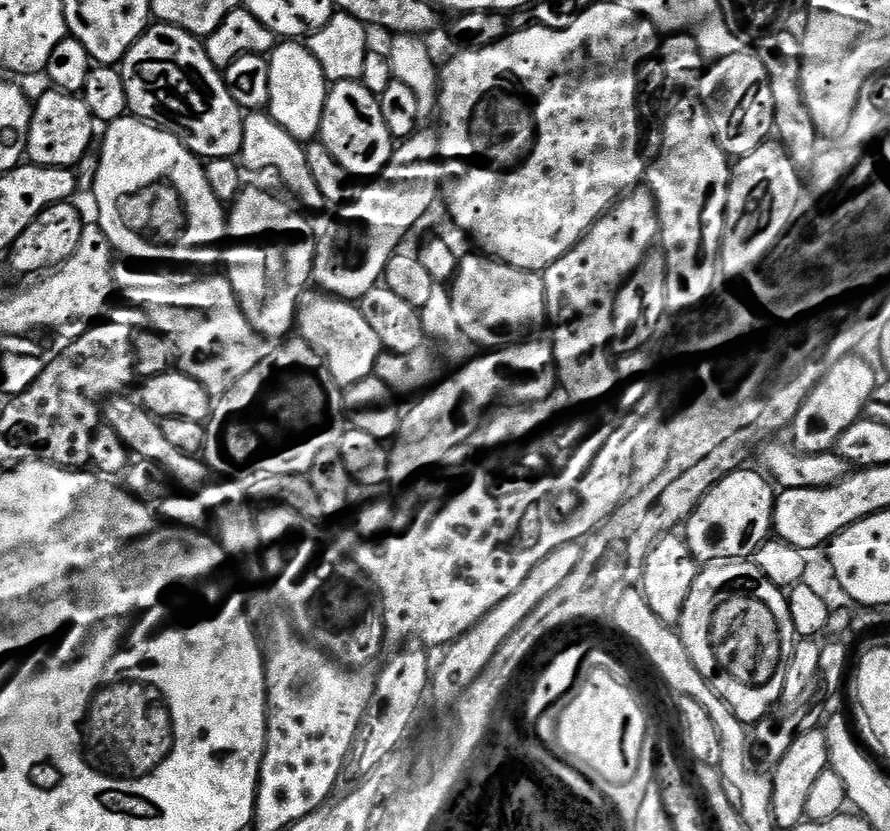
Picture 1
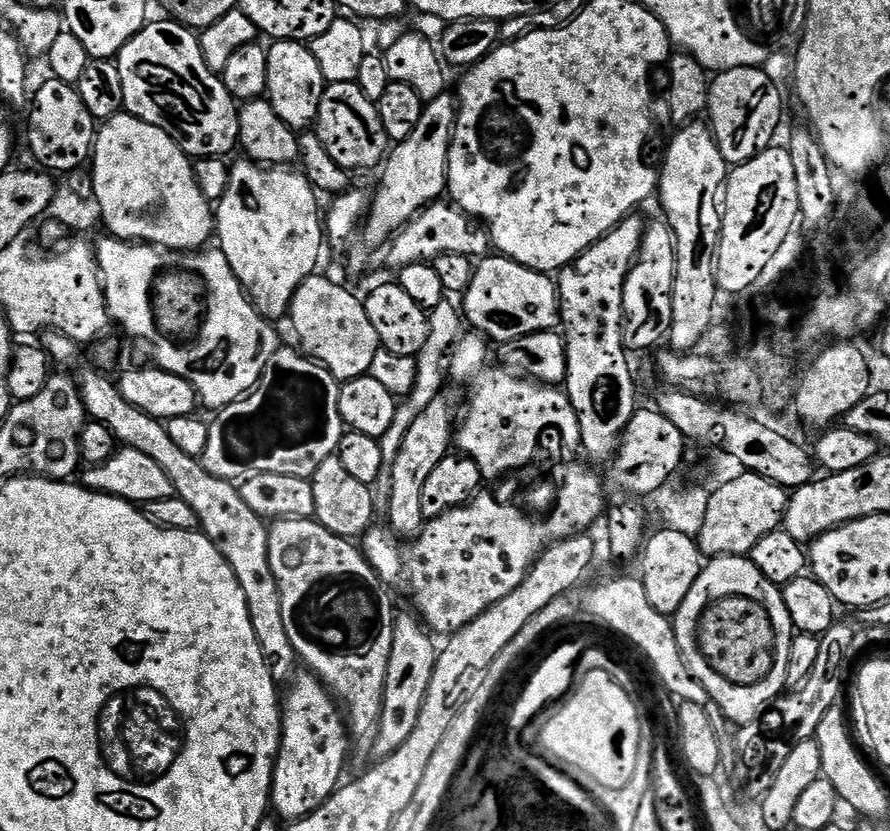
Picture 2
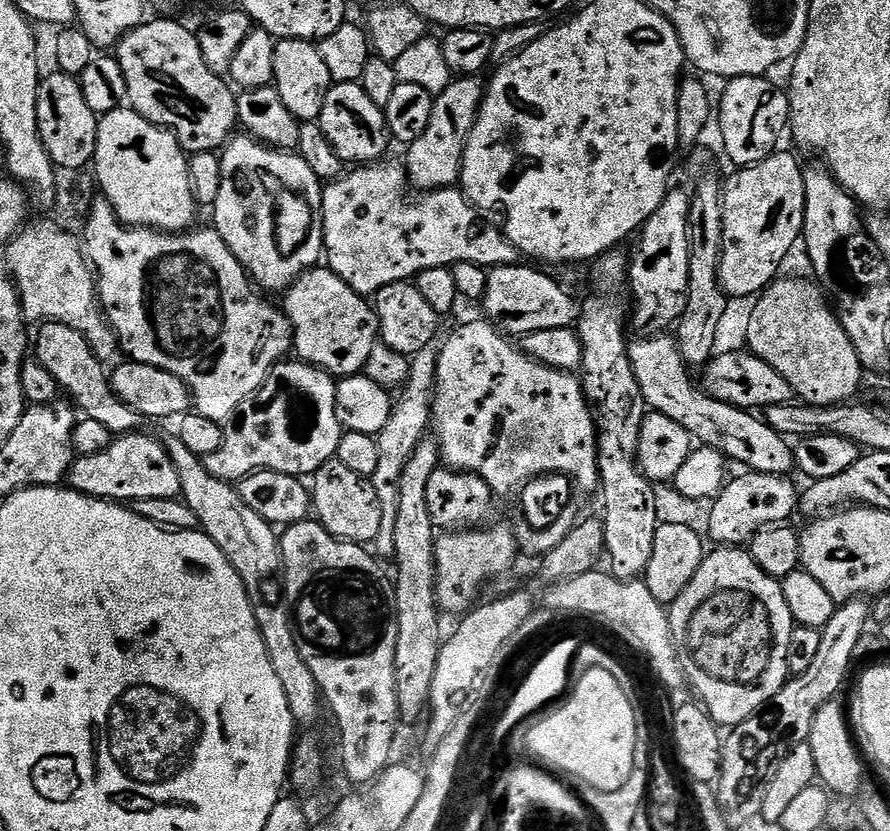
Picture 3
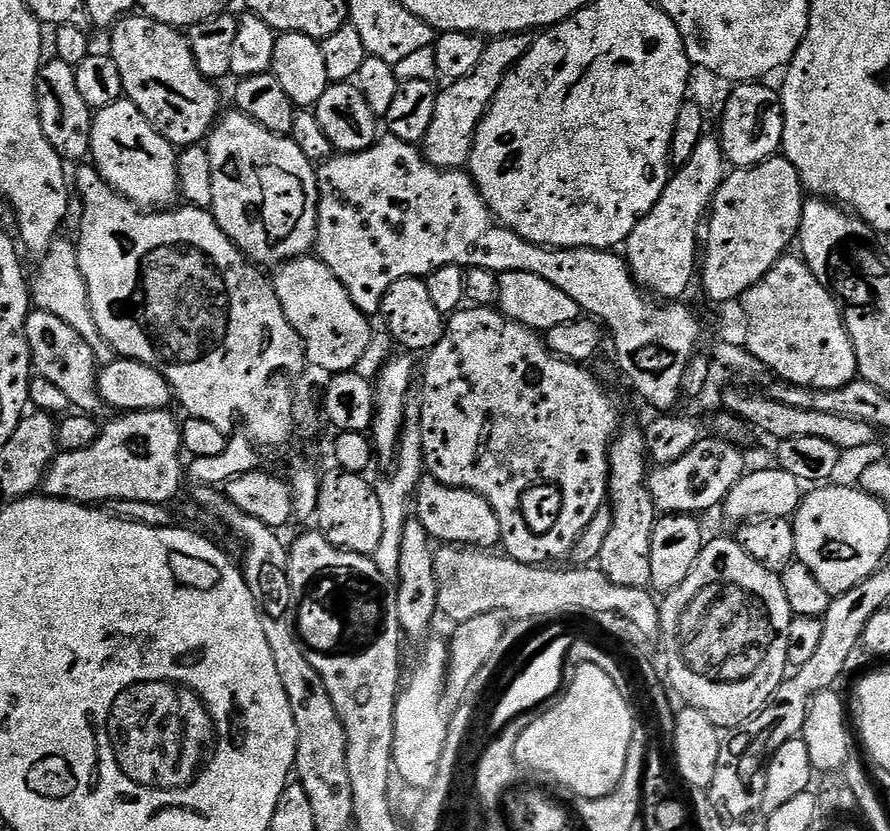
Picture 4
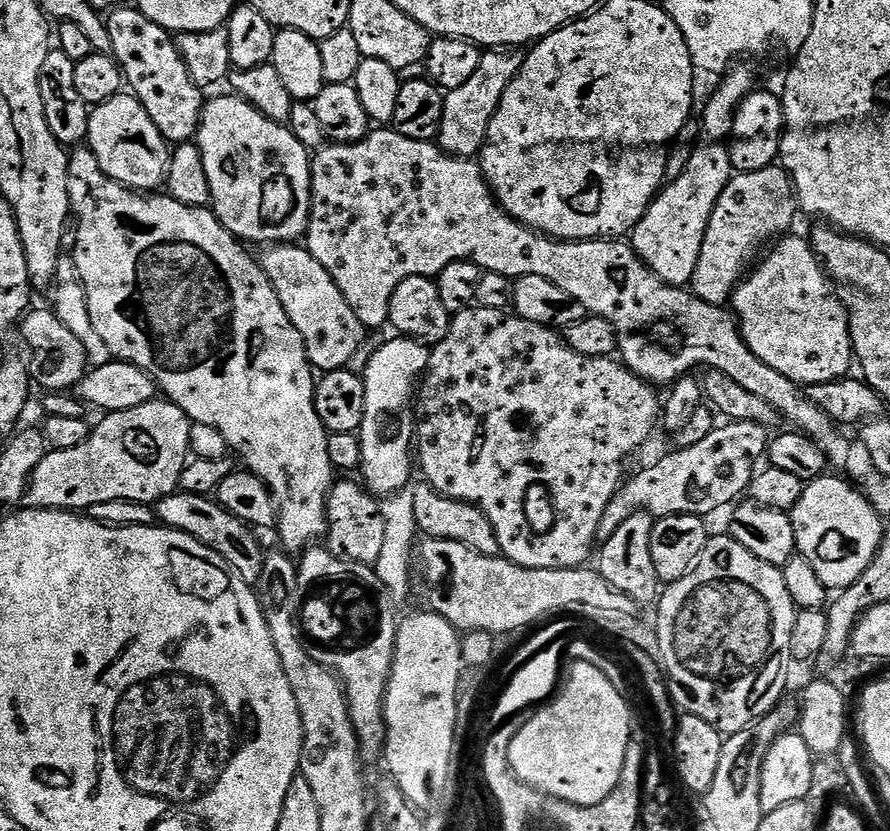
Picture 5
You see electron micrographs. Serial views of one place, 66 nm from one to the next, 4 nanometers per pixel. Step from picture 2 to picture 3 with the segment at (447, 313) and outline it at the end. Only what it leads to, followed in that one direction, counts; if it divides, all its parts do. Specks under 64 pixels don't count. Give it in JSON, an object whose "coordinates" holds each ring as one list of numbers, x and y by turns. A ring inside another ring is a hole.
{"coordinates":[[432,346,418,350,415,356,411,357,408,366,408,383,395,397,390,418,386,426,382,426,379,436,376,437,378,470,374,470,370,479,378,494,378,506,382,510,382,530,378,530,378,538,374,541,375,551,380,556,382,554,391,557,396,550,394,532,395,523,398,522,398,496,402,470,406,470,406,462,410,462,410,454,414,454,420,441,425,439,427,432,424,431,427,428,429,431,432,424,432,395,436,393,436,367,439,357,439,351]]}

